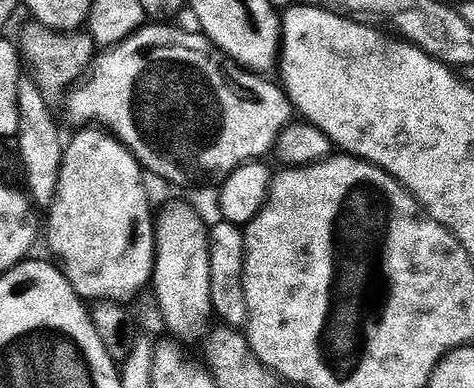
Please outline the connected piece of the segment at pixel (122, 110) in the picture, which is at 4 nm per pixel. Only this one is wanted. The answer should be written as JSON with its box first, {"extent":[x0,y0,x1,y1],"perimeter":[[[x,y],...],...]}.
{"extent":[67,22,209,186],"perimeter":[[[169,22],[146,23],[131,38],[102,51],[88,69],[83,83],[68,93],[67,101],[70,118],[81,124],[77,126],[100,126],[108,130],[137,159],[146,173],[154,172],[161,180],[175,186],[185,186],[185,176],[181,176],[181,172],[173,172],[173,164],[161,164],[161,160],[157,160],[157,156],[153,156],[153,152],[149,152],[141,140],[137,140],[137,132],[133,132],[133,120],[129,120],[129,88],[133,88],[133,80],[137,80],[137,72],[141,72],[141,64],[145,64],[145,60],[173,56],[173,60],[201,60],[201,64],[205,64],[205,43],[209,37],[197,30],[188,32],[185,28],[173,26]]]}

